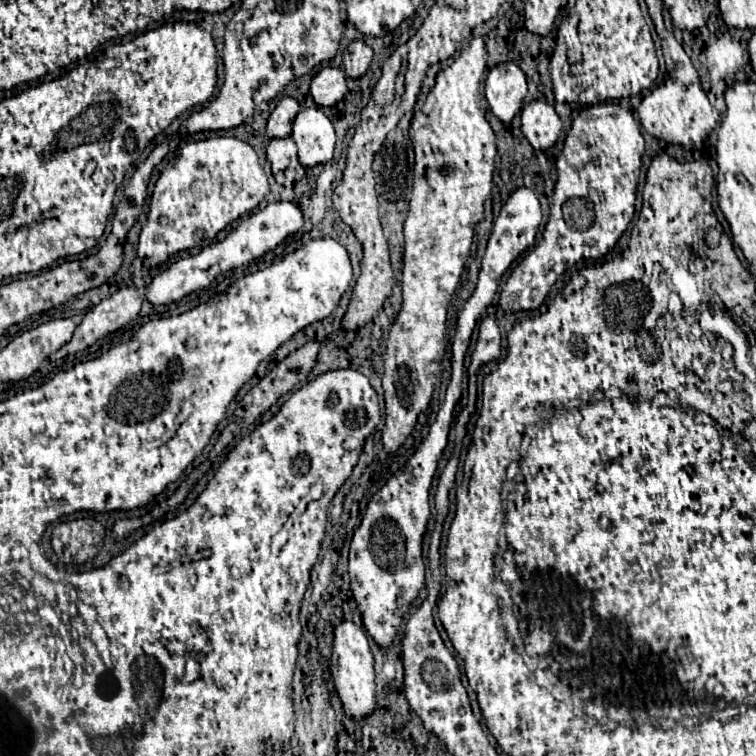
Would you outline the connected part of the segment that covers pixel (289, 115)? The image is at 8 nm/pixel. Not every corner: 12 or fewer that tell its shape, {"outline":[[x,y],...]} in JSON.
{"outline":[[282,97],[268,117],[268,137],[288,137],[300,111],[294,97]]}

